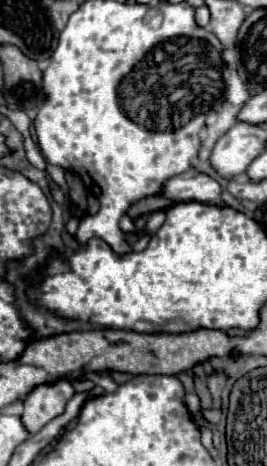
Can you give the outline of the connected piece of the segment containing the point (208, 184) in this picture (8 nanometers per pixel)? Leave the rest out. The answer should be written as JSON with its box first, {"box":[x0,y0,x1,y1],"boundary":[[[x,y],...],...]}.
{"box":[159,169,221,203],"boundary":[[[191,169],[169,179],[163,185],[163,191],[159,191],[159,195],[173,203],[181,203],[181,201],[211,203],[221,195],[221,187],[213,177]]]}

